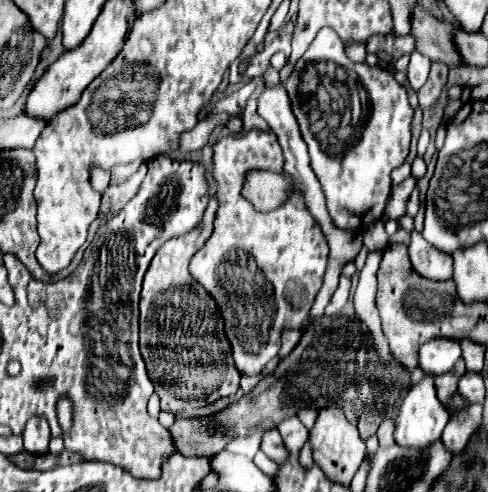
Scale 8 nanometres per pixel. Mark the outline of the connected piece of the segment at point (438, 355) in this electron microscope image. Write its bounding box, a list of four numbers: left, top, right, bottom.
[418,337,462,375]

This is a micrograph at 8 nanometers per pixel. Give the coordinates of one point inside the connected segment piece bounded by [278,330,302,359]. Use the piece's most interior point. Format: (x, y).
(289, 339)

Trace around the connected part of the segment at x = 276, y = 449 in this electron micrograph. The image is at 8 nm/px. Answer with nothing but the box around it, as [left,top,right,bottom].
[262,429,290,463]

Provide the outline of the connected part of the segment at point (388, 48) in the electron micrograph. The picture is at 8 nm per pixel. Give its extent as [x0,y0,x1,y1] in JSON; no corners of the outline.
[366,33,414,57]

